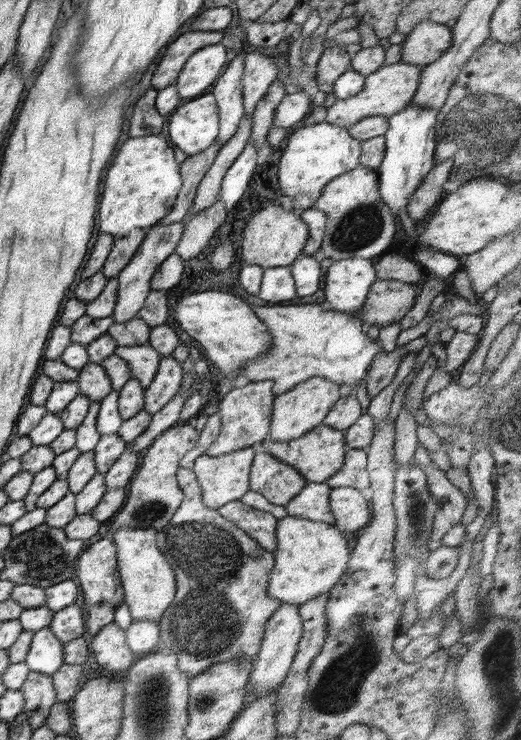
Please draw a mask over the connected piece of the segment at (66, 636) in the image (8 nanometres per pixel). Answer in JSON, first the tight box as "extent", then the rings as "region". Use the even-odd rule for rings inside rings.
{"extent":[49,603,86,644],"region":[[[75,603],[56,612],[49,628],[63,644],[81,638],[86,632],[83,608]]]}

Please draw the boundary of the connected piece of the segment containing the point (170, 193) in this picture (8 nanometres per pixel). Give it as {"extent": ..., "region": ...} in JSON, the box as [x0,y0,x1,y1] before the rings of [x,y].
{"extent":[98,136,182,238],"region":[[[140,136],[128,138],[118,154],[114,156],[112,166],[104,176],[104,192],[98,204],[98,228],[115,238],[125,237],[132,229],[150,229],[172,210],[182,187],[178,162],[174,158],[174,150],[162,136]]]}

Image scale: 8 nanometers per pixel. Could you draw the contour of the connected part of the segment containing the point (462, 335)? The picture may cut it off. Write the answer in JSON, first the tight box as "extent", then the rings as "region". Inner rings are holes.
{"extent":[439,331,479,374],"region":[[[456,331],[450,342],[439,347],[441,357],[445,359],[441,368],[444,372],[452,374],[460,368],[468,357],[475,351],[479,341],[479,335]]]}

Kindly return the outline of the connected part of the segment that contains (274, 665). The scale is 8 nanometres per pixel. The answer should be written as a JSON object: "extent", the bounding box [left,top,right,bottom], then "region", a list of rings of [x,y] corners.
{"extent":[249,603,303,698],"region":[[[282,603],[265,624],[260,651],[251,662],[253,668],[250,672],[249,688],[254,689],[254,698],[280,688],[280,684],[288,676],[294,657],[298,652],[298,644],[303,636],[303,621],[296,605]]]}

